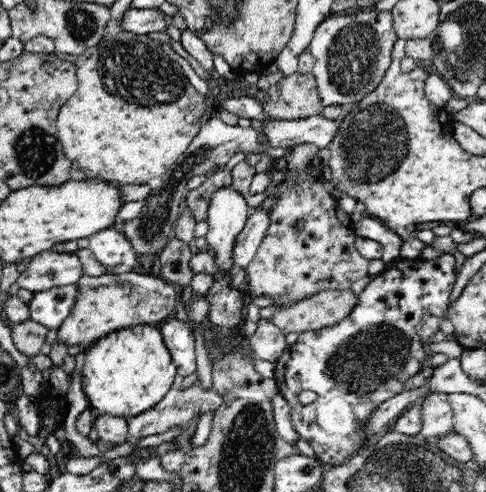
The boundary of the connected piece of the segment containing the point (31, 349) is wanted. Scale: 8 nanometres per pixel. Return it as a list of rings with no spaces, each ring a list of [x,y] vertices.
[[[32,319],[24,320],[24,322],[12,326],[12,341],[18,351],[25,354],[25,357],[35,357],[42,350],[42,344],[46,340],[48,330],[48,327],[36,323]]]

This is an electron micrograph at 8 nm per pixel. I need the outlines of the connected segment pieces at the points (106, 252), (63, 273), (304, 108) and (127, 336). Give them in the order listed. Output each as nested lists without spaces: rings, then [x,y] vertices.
[[[118,227],[96,232],[87,238],[89,249],[96,260],[106,266],[110,274],[132,272],[136,264],[136,251]]]
[[[50,250],[31,257],[21,268],[17,283],[20,288],[38,292],[53,286],[76,285],[84,274],[76,253],[58,253]]]
[[[294,74],[274,84],[262,100],[270,119],[297,120],[321,115],[325,108],[313,74]]]
[[[136,324],[112,331],[88,346],[81,383],[91,409],[97,414],[136,416],[154,406],[178,379],[177,366],[160,328]]]

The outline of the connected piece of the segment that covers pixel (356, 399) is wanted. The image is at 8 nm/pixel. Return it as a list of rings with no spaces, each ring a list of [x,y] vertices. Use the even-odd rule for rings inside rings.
[[[441,254],[433,259],[394,258],[392,262],[385,263],[383,270],[371,278],[362,292],[356,294],[356,306],[352,306],[352,312],[346,318],[332,326],[300,333],[296,342],[274,362],[274,379],[279,393],[290,405],[294,430],[309,442],[314,456],[325,467],[342,464],[350,458],[350,454],[354,454],[354,450],[369,442],[370,438],[362,438],[362,422],[370,418],[380,402],[402,392],[402,384],[408,378],[421,372],[429,351],[417,333],[417,326],[423,314],[430,313],[442,319],[447,312],[448,298],[458,274],[454,263],[454,255],[450,254]],[[302,390],[316,392],[316,400],[307,405],[300,404],[298,394]]]

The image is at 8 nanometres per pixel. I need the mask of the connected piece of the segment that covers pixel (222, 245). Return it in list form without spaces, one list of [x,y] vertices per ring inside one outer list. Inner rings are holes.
[[[231,186],[218,188],[208,204],[207,243],[216,251],[215,263],[221,270],[230,270],[232,263],[232,246],[236,236],[243,230],[250,216],[250,207],[244,196]]]

